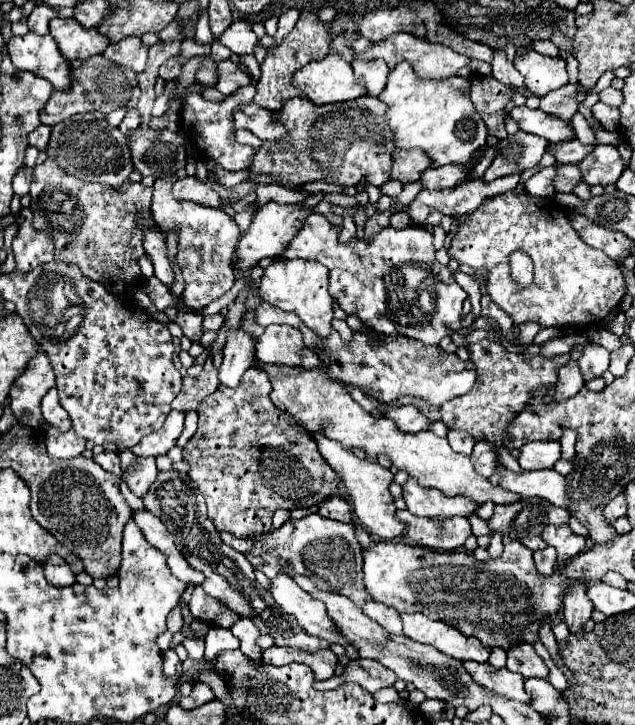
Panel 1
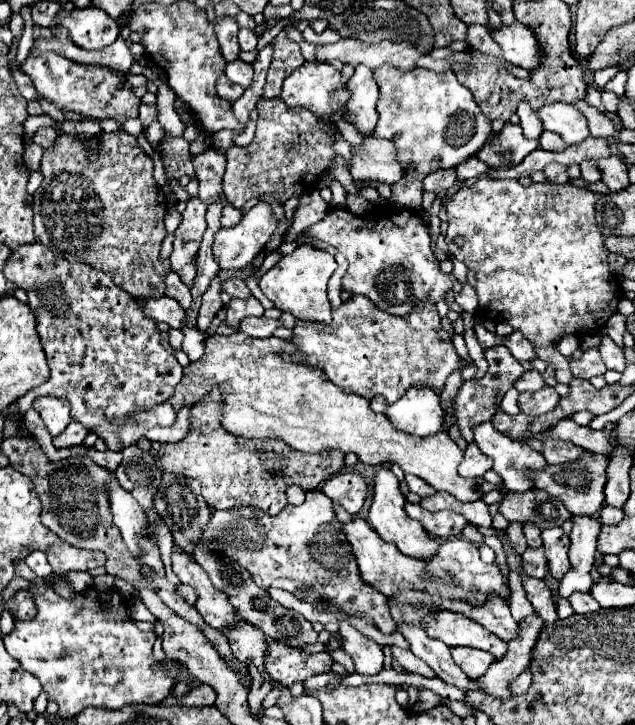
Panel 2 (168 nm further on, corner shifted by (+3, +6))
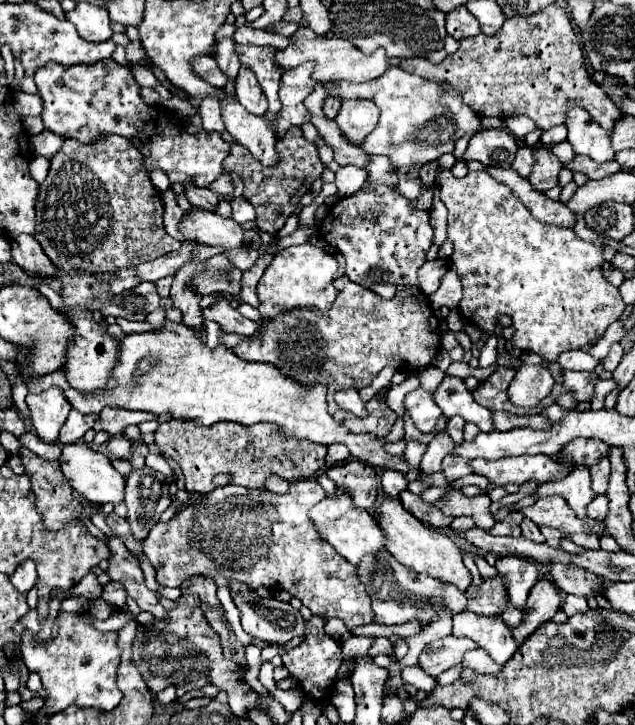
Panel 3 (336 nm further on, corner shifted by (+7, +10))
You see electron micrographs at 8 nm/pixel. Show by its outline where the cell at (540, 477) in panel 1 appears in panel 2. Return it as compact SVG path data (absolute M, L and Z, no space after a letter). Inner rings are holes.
M492 422L476 424L474 442L478 448L494 460L494 472L498 472L504 480L504 488L510 492L526 492L532 490L532 480L522 472L522 468L542 470L546 460L540 452L526 446L522 440L512 440L502 432L496 432Z

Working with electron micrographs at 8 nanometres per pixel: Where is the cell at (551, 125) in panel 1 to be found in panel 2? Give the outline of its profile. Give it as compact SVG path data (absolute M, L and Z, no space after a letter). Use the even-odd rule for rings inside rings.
M564 102L548 104L536 110L536 114L542 118L544 130L552 130L560 134L568 146L578 144L590 136L586 116L580 110L576 110L572 104L564 104Z

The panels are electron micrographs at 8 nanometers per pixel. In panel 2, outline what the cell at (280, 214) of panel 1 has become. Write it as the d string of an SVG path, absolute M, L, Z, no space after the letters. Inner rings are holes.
M260 202L248 210L238 226L220 228L214 236L212 252L220 268L244 268L268 244L276 228L270 216L270 204Z

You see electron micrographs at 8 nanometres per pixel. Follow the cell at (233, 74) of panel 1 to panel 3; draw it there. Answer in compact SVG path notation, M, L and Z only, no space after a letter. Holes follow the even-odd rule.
M240 66L240 72L236 76L236 82L234 82L234 88L236 88L236 98L238 102L244 104L244 108L256 116L262 116L266 112L266 100L264 100L264 94L256 82L256 76L254 72L248 68L248 66Z

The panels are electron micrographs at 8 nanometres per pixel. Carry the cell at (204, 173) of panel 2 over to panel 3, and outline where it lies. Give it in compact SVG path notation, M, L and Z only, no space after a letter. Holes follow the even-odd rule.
M114 60L62 66L48 62L34 74L38 94L44 102L42 120L44 126L60 136L76 138L80 142L96 142L100 134L114 132L132 142L138 142L146 160L146 170L162 168L170 182L192 180L198 186L208 188L218 176L224 174L222 162L230 152L230 144L220 138L220 132L188 134L180 126L166 128L166 112L158 106L148 106L140 98L140 86L134 80L130 68L116 64Z

